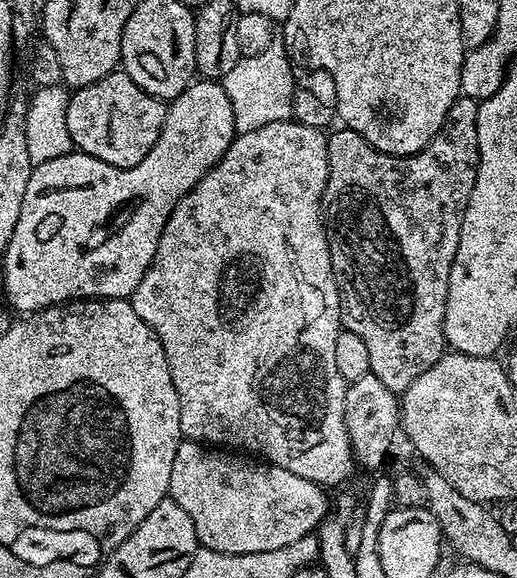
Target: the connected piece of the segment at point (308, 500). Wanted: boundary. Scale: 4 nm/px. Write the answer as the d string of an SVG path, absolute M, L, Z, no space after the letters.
M182 441L178 445L178 453L174 453L174 469L170 469L168 493L173 501L186 509L186 513L190 513L190 521L194 521L196 530L196 542L203 550L241 555L282 549L313 534L330 514L330 499L328 503L324 496L327 495L325 488L319 483L306 481L306 477L298 477L298 473L290 473L290 469L275 467L270 462L251 463L248 459L251 458L191 441Z

